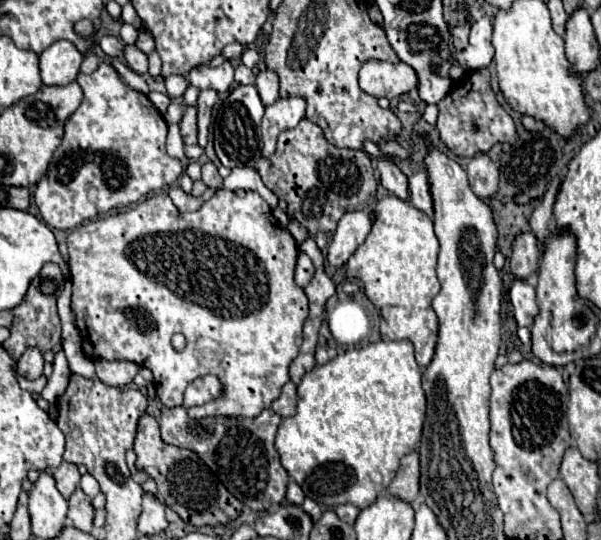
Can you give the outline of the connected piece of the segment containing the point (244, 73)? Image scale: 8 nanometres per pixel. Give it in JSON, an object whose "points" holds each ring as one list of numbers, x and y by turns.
{"points":[[241,63,241,65,237,65,237,69,235,69,235,83,255,85,255,73]]}

